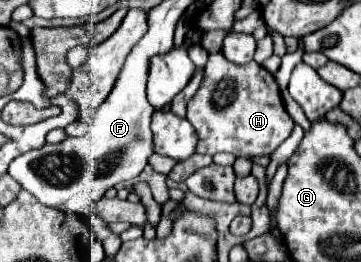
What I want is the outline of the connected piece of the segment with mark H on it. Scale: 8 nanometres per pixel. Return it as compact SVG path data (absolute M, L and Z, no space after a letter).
M221 52L211 54L205 66L205 80L187 104L187 120L193 124L199 144L197 154L229 152L235 156L269 156L293 132L293 120L287 114L279 86L271 72L261 64L231 64Z

